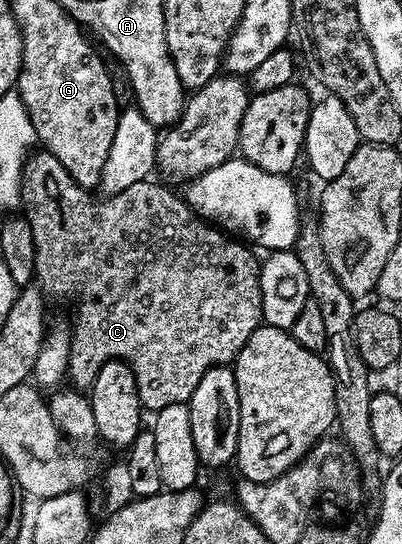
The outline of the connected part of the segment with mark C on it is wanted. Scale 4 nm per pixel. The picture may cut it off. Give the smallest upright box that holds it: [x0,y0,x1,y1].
[19,149,263,413]

